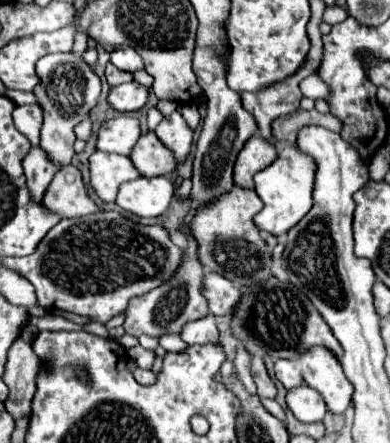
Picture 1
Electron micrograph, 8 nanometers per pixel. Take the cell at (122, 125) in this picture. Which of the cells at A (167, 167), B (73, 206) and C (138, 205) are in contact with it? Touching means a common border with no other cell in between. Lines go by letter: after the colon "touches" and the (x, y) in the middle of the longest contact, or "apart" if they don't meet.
A: touches (134, 144)
B: apart
C: apart

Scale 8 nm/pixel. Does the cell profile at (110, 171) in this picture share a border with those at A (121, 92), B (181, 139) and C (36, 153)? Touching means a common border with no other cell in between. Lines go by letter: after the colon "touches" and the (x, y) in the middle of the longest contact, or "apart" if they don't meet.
A: apart
B: apart
C: apart

